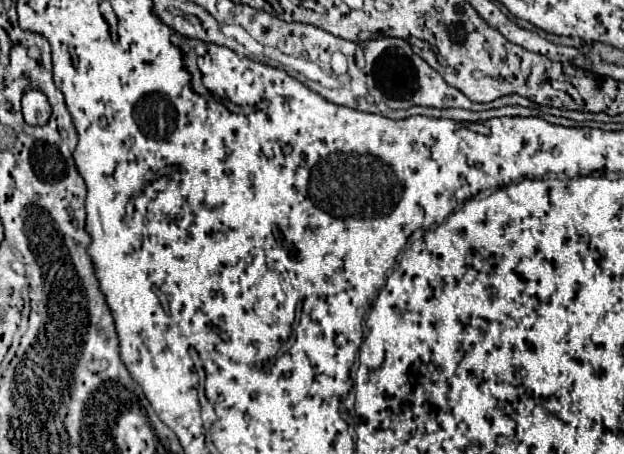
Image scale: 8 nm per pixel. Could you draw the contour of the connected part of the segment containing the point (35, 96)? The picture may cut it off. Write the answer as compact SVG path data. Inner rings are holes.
M28 89L22 95L22 115L28 125L44 125L50 119L52 107L40 89Z

